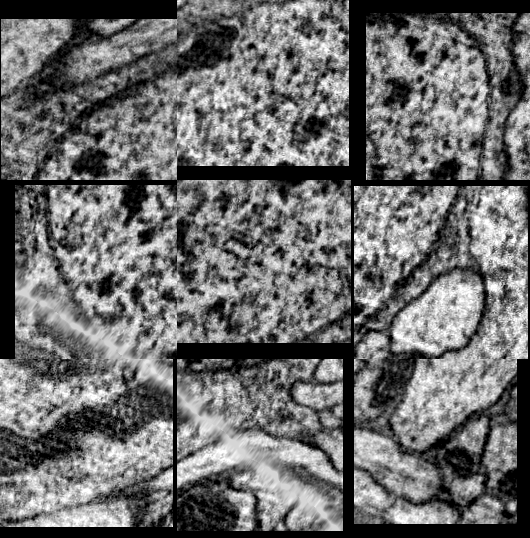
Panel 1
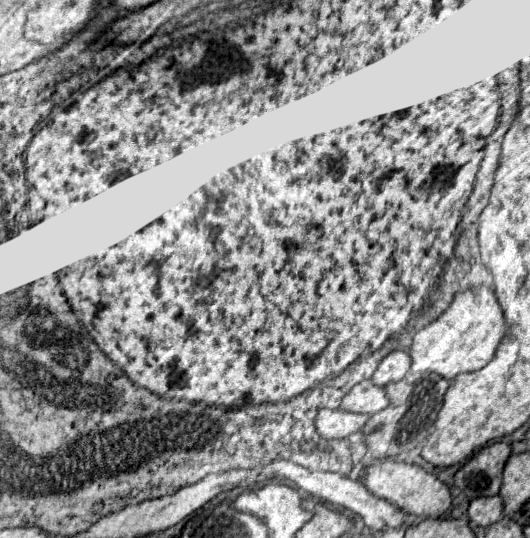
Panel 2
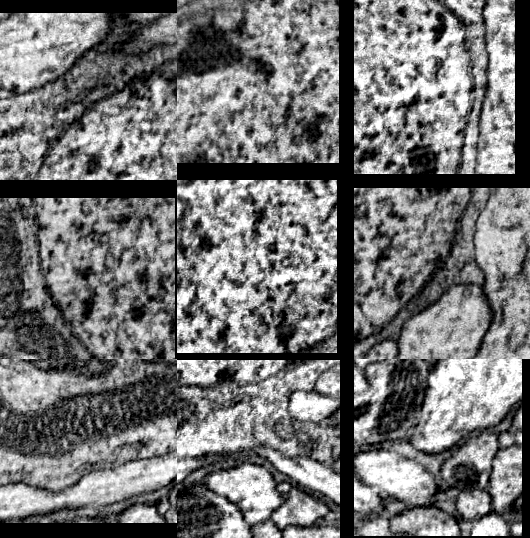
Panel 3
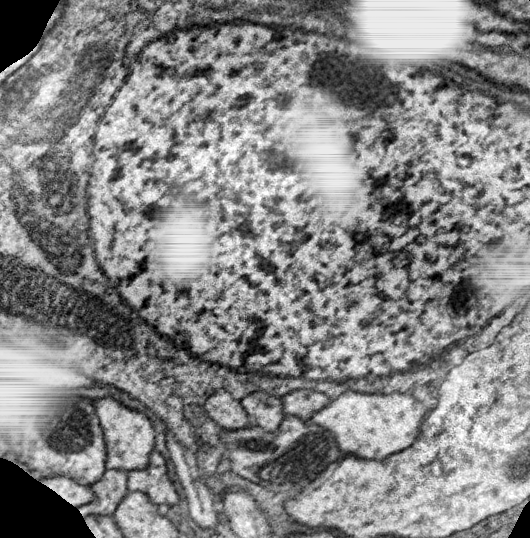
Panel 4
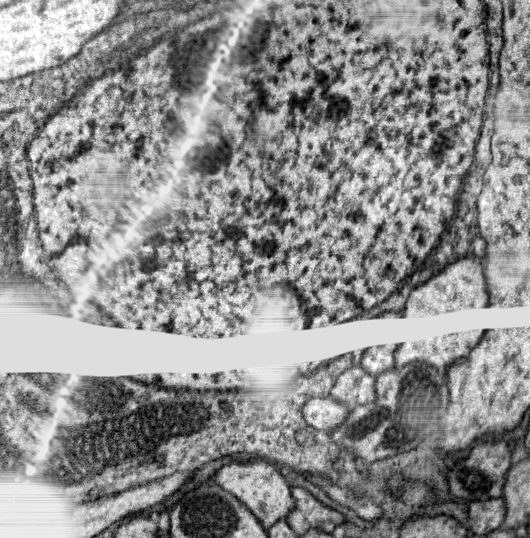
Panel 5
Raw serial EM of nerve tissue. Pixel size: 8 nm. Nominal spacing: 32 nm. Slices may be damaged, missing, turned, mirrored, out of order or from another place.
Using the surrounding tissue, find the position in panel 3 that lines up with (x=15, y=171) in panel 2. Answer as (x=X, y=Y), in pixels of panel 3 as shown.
(x=25, y=209)

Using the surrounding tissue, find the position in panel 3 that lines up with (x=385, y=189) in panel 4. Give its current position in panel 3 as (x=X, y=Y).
(x=295, y=115)

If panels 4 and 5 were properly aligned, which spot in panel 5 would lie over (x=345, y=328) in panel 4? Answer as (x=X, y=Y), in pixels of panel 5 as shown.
(x=368, y=242)

